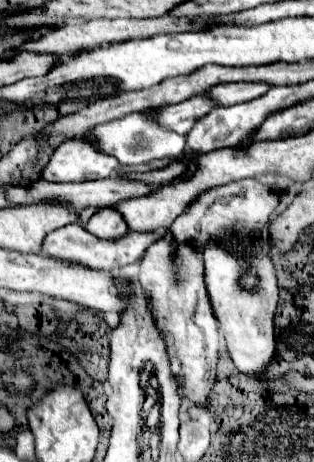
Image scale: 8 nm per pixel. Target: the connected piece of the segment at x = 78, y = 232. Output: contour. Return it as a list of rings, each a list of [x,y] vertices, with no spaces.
[[[72,223],[68,227],[62,227],[60,231],[54,231],[52,235],[48,235],[48,239],[44,239],[44,247],[42,253],[56,257],[56,259],[64,259],[64,261],[76,261],[76,263],[84,263],[86,267],[92,269],[118,269],[130,263],[136,263],[142,259],[144,251],[156,243],[158,239],[162,239],[160,233],[152,233],[152,231],[128,231],[126,235],[122,235],[120,239],[98,239],[96,235],[88,233],[80,223]]]

